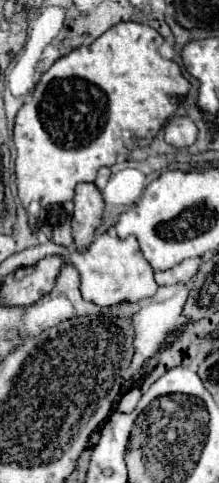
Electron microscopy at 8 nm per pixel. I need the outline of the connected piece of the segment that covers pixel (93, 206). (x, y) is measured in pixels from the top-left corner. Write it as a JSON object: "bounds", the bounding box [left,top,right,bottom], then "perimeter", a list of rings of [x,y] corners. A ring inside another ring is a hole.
{"bounds":[72,183,104,251],"perimeter":[[[82,183],[76,185],[76,195],[74,195],[74,217],[72,217],[72,237],[76,251],[86,251],[88,245],[94,239],[94,233],[100,225],[102,211],[104,211],[104,201],[102,193],[94,183]]]}

